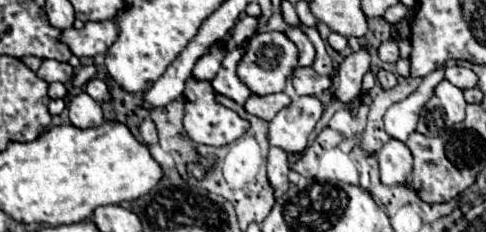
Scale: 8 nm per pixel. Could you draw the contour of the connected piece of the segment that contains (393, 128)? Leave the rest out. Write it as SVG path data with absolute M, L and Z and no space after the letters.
M435 69L427 77L423 77L423 83L403 101L391 105L383 117L385 121L385 131L399 139L405 141L415 129L417 129L417 119L421 113L421 107L433 97L433 87L443 81L443 69Z

